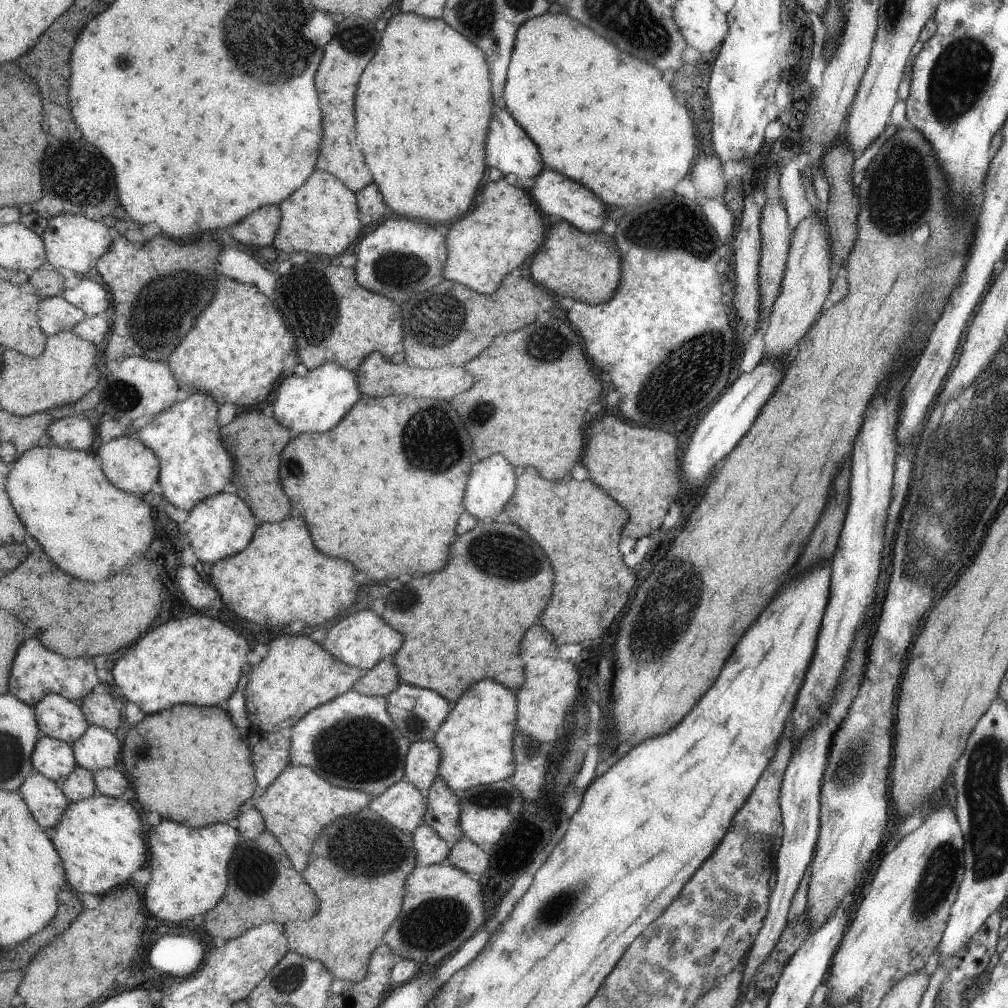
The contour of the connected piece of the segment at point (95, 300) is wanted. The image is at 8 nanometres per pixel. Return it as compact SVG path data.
M81 279L80 283L65 289L62 296L91 316L102 315L111 302L111 294L105 286L87 279Z

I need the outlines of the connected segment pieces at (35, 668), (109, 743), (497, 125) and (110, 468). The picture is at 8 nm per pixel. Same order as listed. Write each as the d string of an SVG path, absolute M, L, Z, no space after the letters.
M27 640L17 653L12 666L10 693L35 707L45 696L57 693L69 700L81 702L91 694L100 683L97 666L93 658L64 657L48 646L43 646L41 640Z
M91 725L73 748L79 766L95 773L101 769L112 769L117 766L123 744L113 731Z
M501 103L495 114L491 116L488 130L489 166L501 170L505 174L505 178L507 176L517 180L521 178L533 178L545 168L540 152L529 138L528 133L516 123L516 120L513 120L513 117Z
M133 433L115 438L111 442L100 447L96 455L103 464L109 480L113 481L119 488L124 491L137 493L138 495L149 494L151 488L160 480L160 470L162 464L157 453L141 442L141 439L135 437Z

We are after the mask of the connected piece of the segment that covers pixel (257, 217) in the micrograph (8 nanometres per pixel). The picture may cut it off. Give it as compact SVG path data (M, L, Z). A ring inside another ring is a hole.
M280 205L264 206L249 215L249 220L243 224L235 224L230 232L242 244L255 246L273 246L282 223L282 208Z

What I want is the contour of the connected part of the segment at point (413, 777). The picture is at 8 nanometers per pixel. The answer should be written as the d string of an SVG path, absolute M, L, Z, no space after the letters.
M433 740L411 742L404 760L404 780L426 793L439 776L441 748Z

